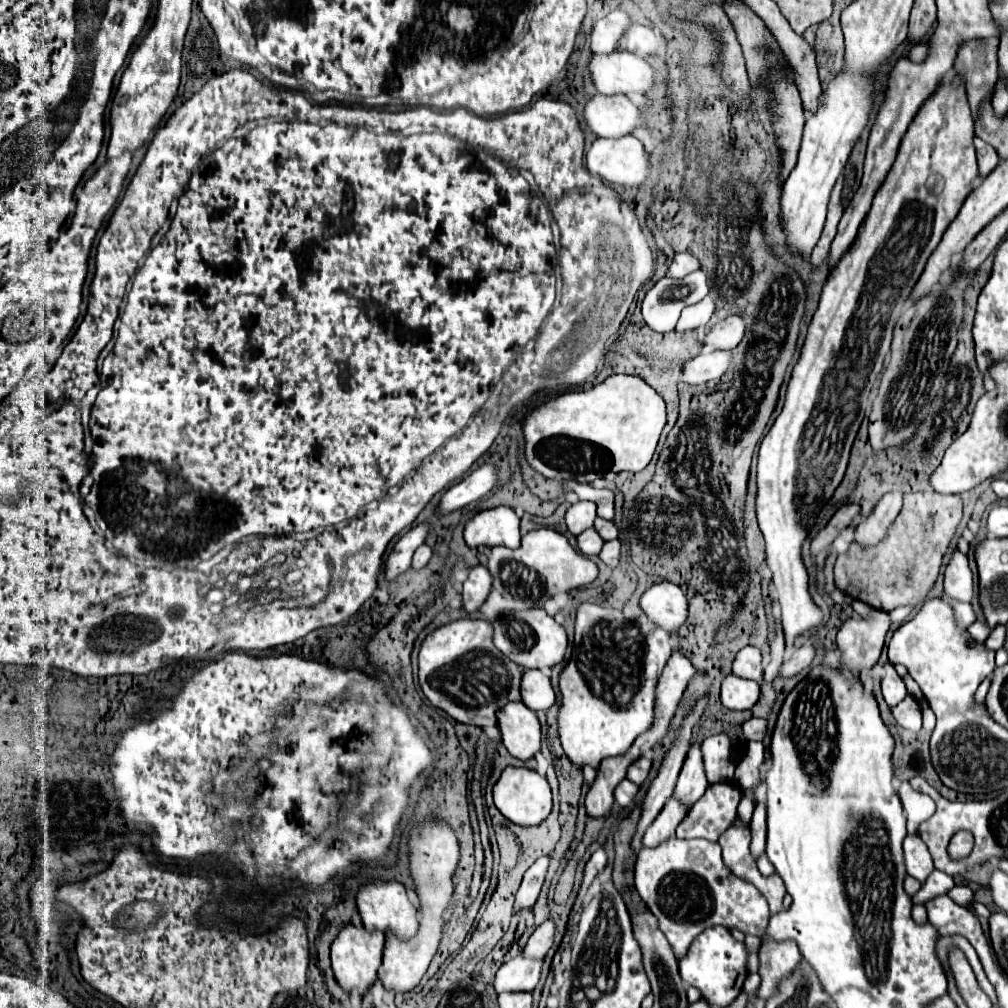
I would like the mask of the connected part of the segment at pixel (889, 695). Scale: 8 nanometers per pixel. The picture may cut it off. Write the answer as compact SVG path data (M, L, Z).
M886 661L884 665L886 665L886 675L884 675L884 679L882 679L882 695L884 695L886 703L888 703L890 707L894 707L894 705L898 705L898 703L906 697L906 685L904 685L904 681L898 677L898 673L896 673L896 669L892 667L890 661Z

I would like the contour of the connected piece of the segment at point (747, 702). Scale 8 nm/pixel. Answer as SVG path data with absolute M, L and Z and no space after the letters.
M728 675L722 681L722 703L728 709L744 711L750 709L760 699L760 685L750 679L740 679L738 675Z

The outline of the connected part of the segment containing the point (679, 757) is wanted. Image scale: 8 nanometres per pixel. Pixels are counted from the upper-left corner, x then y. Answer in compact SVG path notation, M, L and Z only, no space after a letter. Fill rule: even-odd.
M698 701L698 705L694 707L694 711L686 717L686 723L684 723L684 727L678 731L672 749L670 749L670 751L666 753L666 757L664 757L664 763L662 763L662 767L660 767L658 777L652 781L652 785L650 785L650 789L648 789L648 793L646 793L646 799L644 799L644 805L642 805L642 815L640 815L640 821L638 821L638 829L636 829L634 837L632 837L632 857L634 857L634 863L636 863L638 851L644 849L644 845L642 845L644 829L648 829L648 827L652 825L652 819L656 819L658 811L664 807L664 803L666 803L666 801L672 797L672 793L674 793L680 767L682 767L684 757L686 757L686 751L688 751L688 747L690 747L690 733L692 733L694 723L696 723L696 721L700 719L700 715L702 715L704 703L706 703L706 701Z

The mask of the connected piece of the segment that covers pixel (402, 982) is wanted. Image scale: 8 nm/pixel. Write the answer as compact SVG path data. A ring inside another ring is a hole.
M430 821L424 827L414 825L410 833L410 867L416 883L418 909L422 913L418 935L410 941L400 941L392 935L386 937L382 965L378 969L378 979L392 993L410 993L426 973L442 937L444 929L444 911L452 895L452 873L458 861L458 841L456 835L446 827L444 821Z

